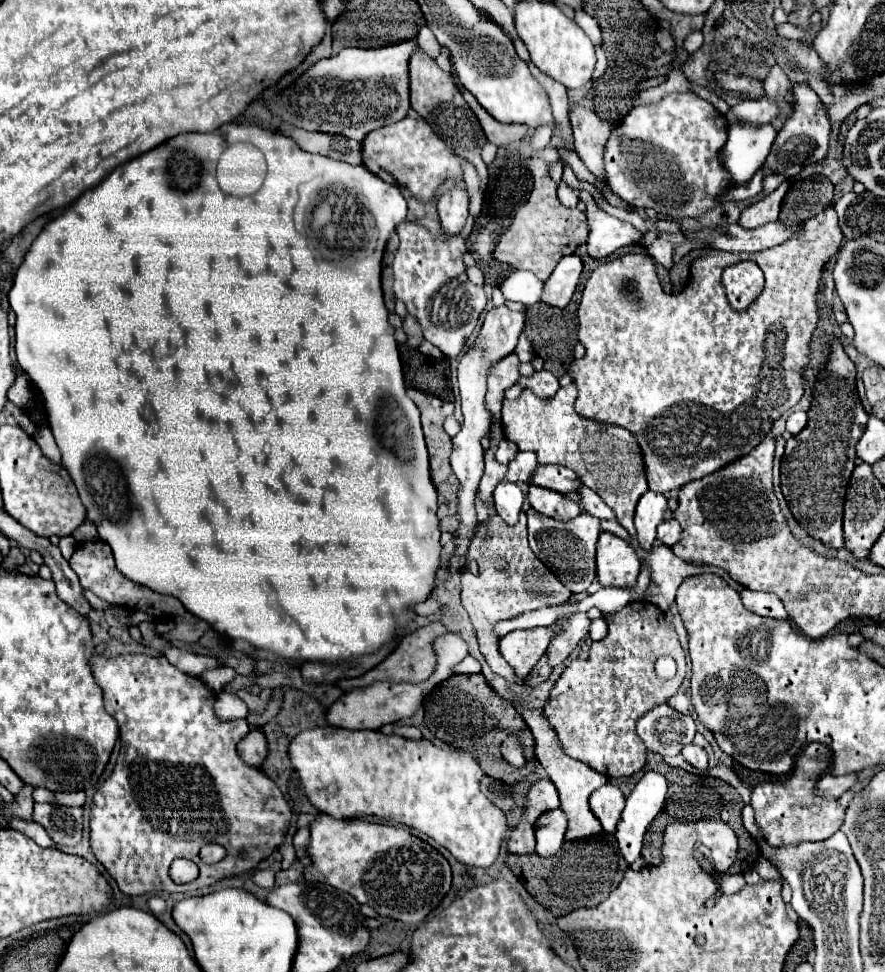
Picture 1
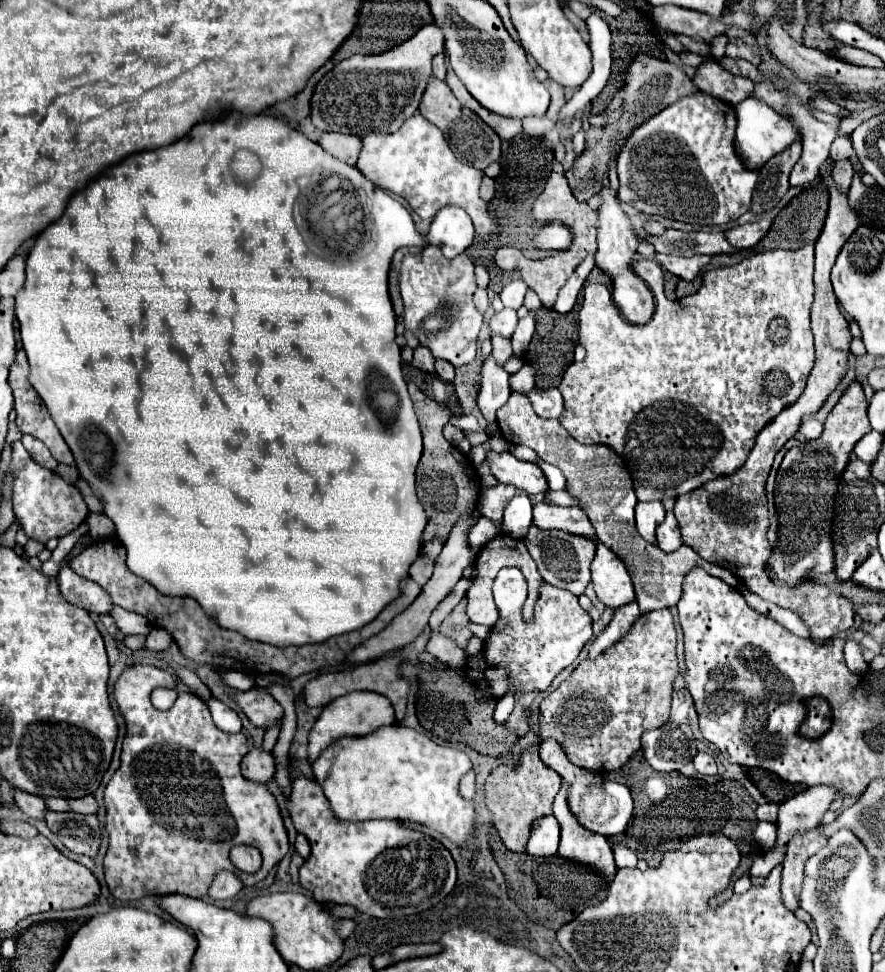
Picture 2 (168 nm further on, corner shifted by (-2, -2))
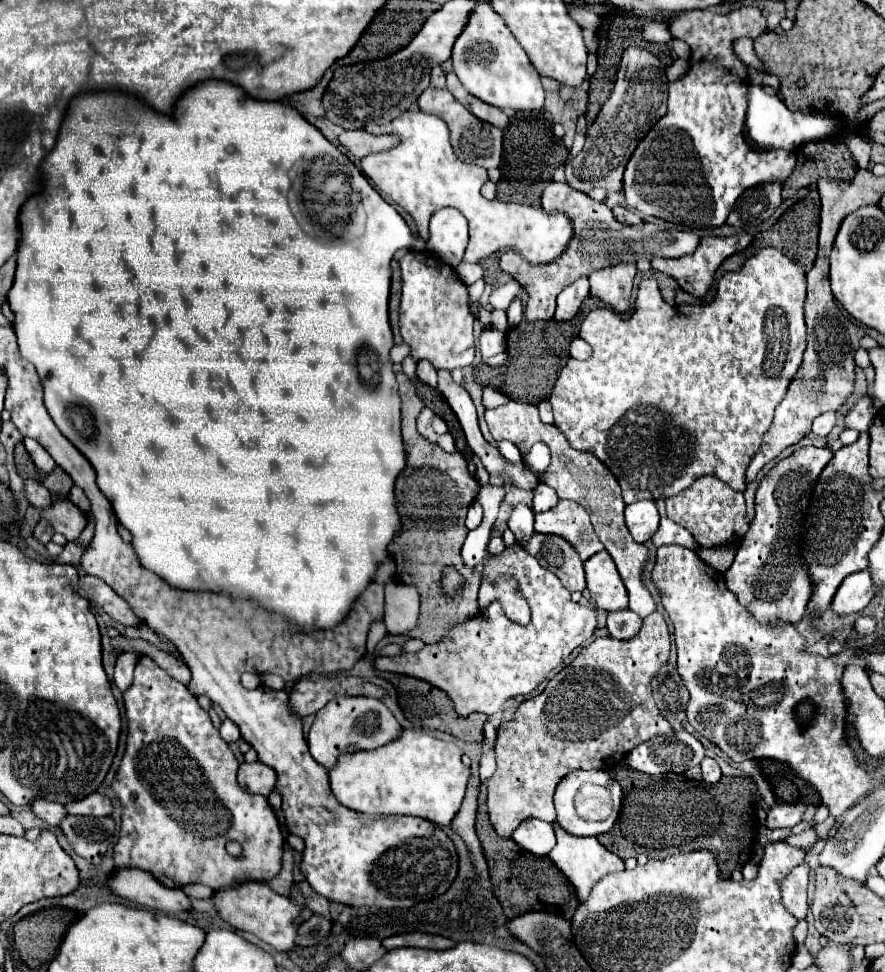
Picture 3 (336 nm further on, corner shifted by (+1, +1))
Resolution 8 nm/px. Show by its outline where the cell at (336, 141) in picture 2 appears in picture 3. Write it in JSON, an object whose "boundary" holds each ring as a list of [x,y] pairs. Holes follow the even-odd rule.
{"boundary":[[[356,129],[356,131],[344,131],[340,137],[340,143],[354,153],[356,157],[366,157],[370,153],[378,153],[378,151],[386,151],[398,145],[400,137],[396,135],[370,135],[364,129]]]}

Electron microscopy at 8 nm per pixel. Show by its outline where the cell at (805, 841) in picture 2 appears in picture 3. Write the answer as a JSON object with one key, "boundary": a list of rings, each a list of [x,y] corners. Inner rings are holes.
{"boundary":[[[802,863],[792,869],[782,883],[782,899],[786,909],[800,921],[808,915],[808,899],[806,899],[806,885],[808,885],[808,865]]]}

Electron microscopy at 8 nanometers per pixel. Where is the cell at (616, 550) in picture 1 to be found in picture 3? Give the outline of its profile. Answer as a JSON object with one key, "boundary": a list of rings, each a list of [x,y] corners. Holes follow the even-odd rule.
{"boundary":[[[606,551],[596,553],[584,563],[586,571],[586,587],[594,599],[594,603],[604,611],[620,611],[628,609],[626,587],[614,569],[614,561]]]}

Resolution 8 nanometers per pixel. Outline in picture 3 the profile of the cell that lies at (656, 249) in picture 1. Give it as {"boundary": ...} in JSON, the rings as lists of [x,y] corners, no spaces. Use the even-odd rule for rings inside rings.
{"boundary":[[[746,235],[702,237],[702,239],[700,239],[700,245],[696,247],[694,253],[690,253],[690,255],[686,255],[686,257],[678,257],[678,259],[654,259],[654,261],[652,261],[652,269],[670,275],[672,279],[676,279],[676,283],[680,285],[682,291],[688,291],[688,293],[692,293],[694,297],[702,299],[702,297],[708,293],[708,289],[710,289],[710,285],[712,285],[712,279],[714,279],[714,273],[716,273],[716,269],[722,265],[722,261],[728,259],[730,255],[734,255],[734,253],[746,249],[750,241],[752,241],[752,237],[746,237]]]}

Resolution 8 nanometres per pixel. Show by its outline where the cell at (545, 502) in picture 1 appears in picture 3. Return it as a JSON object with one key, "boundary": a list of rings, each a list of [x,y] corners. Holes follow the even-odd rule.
{"boundary":[[[560,501],[556,507],[536,515],[536,533],[552,533],[564,537],[580,555],[582,561],[590,559],[604,549],[602,541],[590,525],[590,517],[576,501]]]}

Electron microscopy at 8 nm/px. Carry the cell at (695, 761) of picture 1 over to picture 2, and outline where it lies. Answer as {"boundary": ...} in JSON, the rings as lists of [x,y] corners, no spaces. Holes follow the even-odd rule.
{"boundary":[[[697,752],[697,756],[693,758],[693,764],[695,764],[695,770],[701,772],[701,774],[707,774],[707,776],[717,774],[717,766],[715,766],[713,756],[709,756],[705,752]]]}

